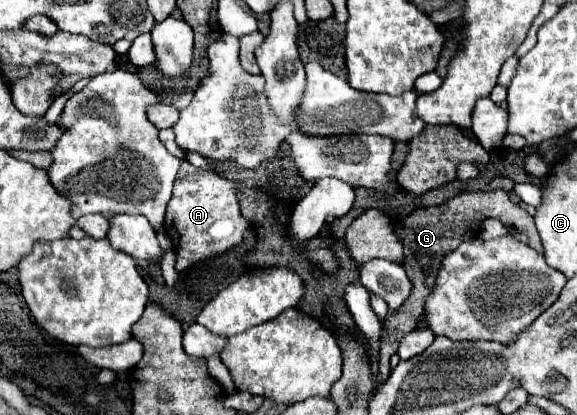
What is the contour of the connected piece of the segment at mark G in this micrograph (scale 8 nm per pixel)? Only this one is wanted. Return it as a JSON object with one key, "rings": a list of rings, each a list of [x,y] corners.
{"rings":[[[494,190],[490,192],[466,192],[460,194],[452,200],[448,200],[442,206],[432,206],[432,208],[420,208],[416,212],[412,212],[404,222],[402,222],[402,230],[398,228],[398,236],[402,238],[404,244],[404,268],[406,274],[410,274],[412,282],[414,282],[414,290],[410,294],[410,298],[404,302],[402,310],[394,312],[386,322],[388,322],[388,330],[394,330],[396,340],[402,340],[402,336],[406,336],[408,332],[412,332],[418,322],[424,316],[424,304],[428,294],[432,292],[432,286],[436,282],[438,270],[442,266],[442,260],[448,252],[452,252],[462,238],[476,238],[482,232],[482,222],[486,218],[496,218],[500,220],[504,226],[512,226],[512,230],[520,230],[520,232],[528,232],[528,244],[542,252],[542,244],[540,244],[540,236],[538,230],[534,226],[532,216],[522,210],[518,204],[514,204],[510,200],[510,196],[504,190]]]}

